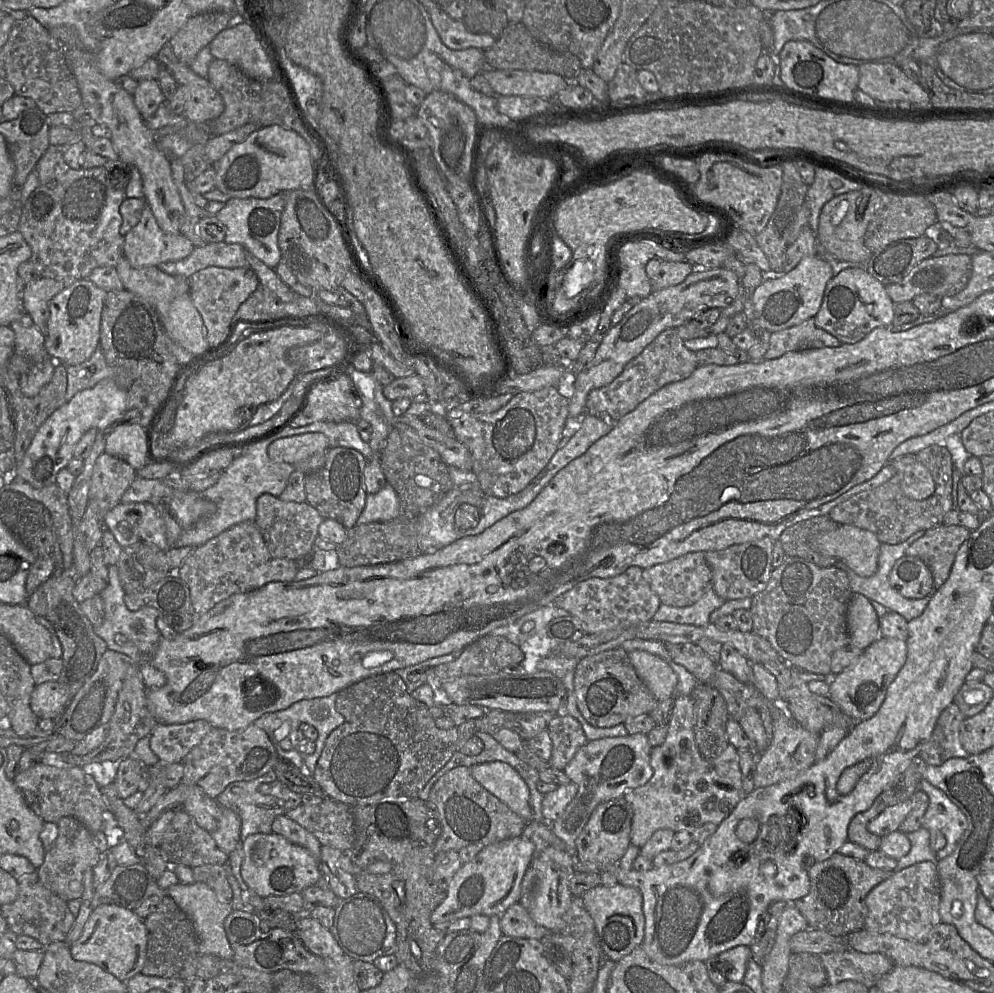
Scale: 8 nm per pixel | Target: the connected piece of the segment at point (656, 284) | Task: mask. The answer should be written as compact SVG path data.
M651 259L646 266L646 273L652 286L652 291L682 283L694 269L688 262L671 262L660 259Z

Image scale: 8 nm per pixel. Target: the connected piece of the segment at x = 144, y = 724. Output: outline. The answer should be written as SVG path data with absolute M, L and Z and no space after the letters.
M133 663L131 664L124 678L121 689L119 690L118 698L117 698L116 705L115 705L115 710L114 710L114 713L111 719L108 722L108 732L103 742L95 749L83 755L74 755L71 753L58 753L58 754L66 754L65 762L69 766L83 767L84 765L87 765L90 763L103 762L106 760L120 762L123 758L132 756L133 750L138 740L144 736L148 736L156 724L157 724L157 720L150 712L148 705L147 705L146 686L143 683L139 665Z

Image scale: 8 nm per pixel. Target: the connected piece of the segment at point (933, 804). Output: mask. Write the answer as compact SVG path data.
M922 779L919 786L929 797L929 805L923 816L925 829L937 829L946 839L946 845L937 853L938 860L949 856L967 828L967 818L947 795L929 781Z

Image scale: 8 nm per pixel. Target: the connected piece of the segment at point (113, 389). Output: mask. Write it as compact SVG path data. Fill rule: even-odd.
M105 378L93 388L76 393L72 399L55 410L38 428L24 457L14 468L15 475L35 488L55 483L57 473L73 458L73 450L90 429L98 431L121 422L126 412L128 390L120 388L111 378Z

